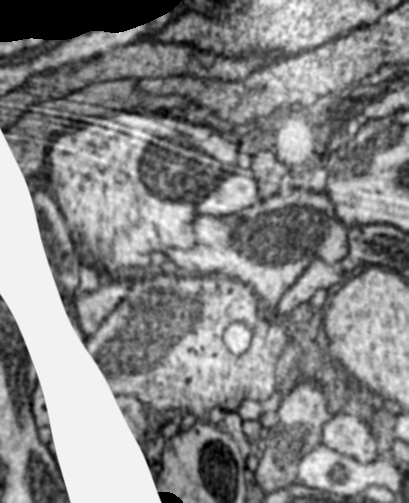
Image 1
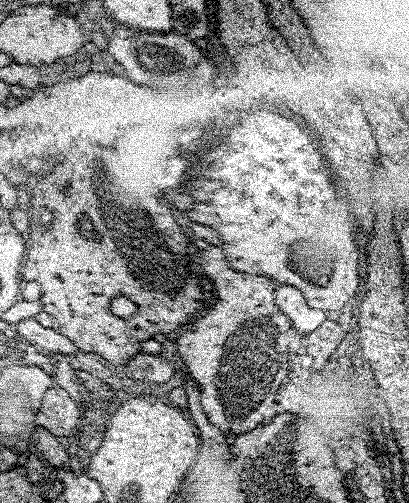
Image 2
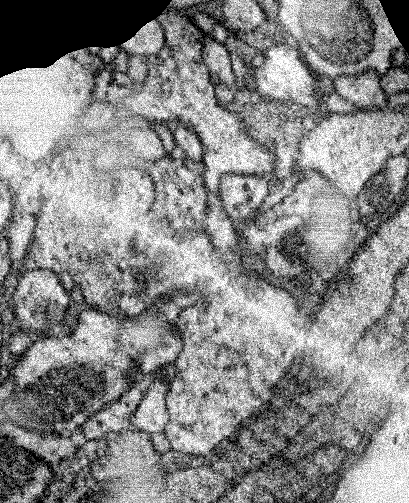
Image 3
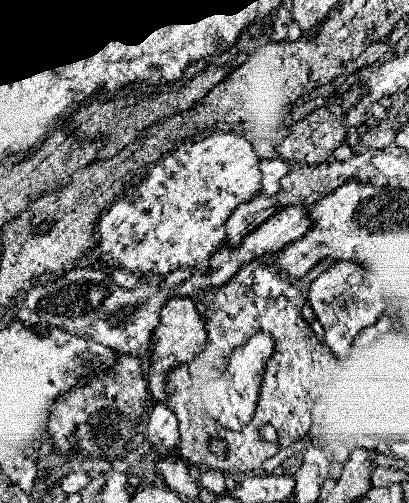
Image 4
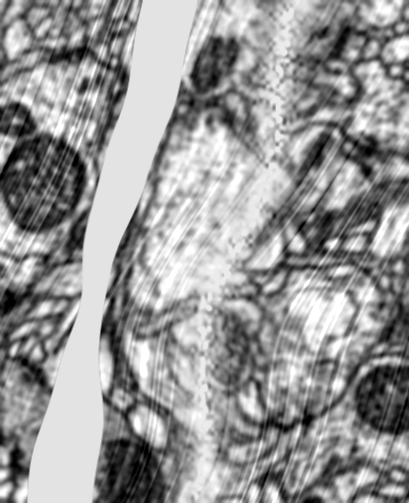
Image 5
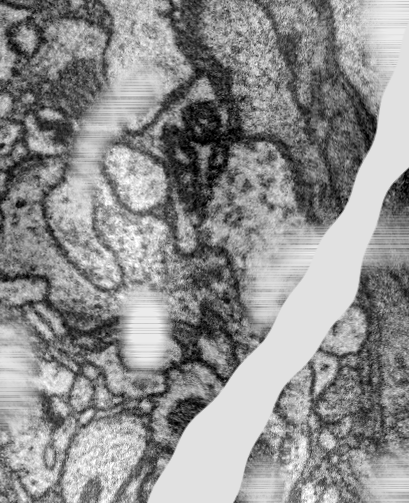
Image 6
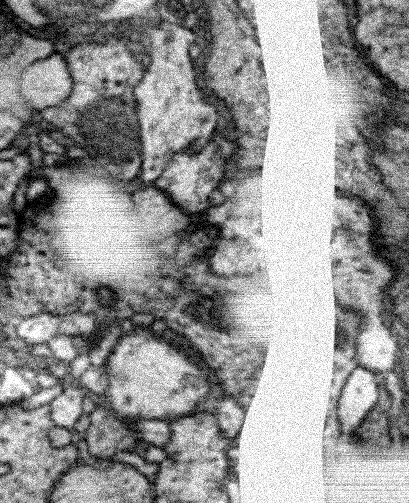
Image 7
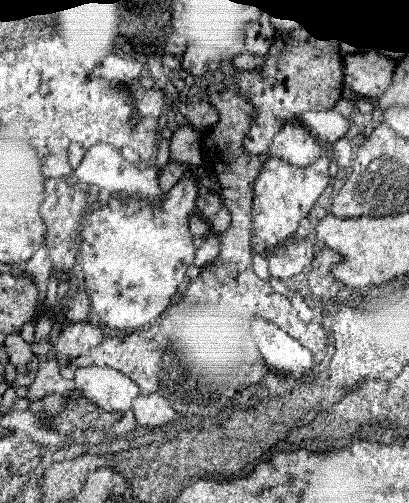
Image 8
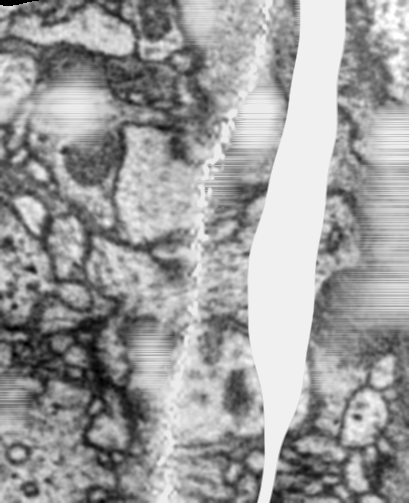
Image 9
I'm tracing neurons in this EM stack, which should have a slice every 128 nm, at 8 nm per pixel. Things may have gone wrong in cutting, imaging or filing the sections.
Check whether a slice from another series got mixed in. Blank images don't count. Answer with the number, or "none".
5

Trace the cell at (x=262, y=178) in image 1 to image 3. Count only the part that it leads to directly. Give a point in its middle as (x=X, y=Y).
(x=134, y=452)

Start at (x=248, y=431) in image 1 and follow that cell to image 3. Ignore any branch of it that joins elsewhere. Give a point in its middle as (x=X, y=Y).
(x=26, y=213)

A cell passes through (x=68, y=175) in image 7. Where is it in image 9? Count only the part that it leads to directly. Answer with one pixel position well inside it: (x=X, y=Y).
(x=152, y=296)

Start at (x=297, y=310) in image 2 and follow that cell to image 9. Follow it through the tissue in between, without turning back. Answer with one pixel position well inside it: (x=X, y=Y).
(x=368, y=414)

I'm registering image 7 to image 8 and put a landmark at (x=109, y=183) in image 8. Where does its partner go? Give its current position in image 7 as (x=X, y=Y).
(x=87, y=401)

